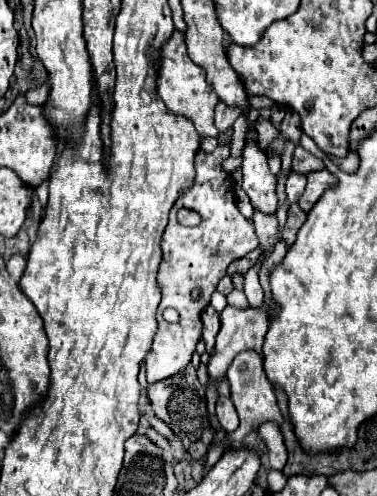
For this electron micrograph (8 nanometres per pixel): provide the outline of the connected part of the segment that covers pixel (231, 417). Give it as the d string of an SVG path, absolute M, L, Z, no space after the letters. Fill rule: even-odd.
M220 397L220 399L218 399L218 403L216 403L216 415L218 415L218 419L220 419L220 425L222 425L228 433L236 431L236 427L238 427L238 413L236 413L234 403L232 403L228 397Z

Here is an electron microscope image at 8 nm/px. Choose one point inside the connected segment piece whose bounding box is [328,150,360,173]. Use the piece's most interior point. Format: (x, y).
(349, 164)

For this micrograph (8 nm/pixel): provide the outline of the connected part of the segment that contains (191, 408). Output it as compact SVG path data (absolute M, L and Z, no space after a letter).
M188 365L184 371L178 375L172 375L170 379L158 381L154 385L148 385L146 389L148 401L152 405L152 411L158 419L162 419L174 433L180 435L186 451L194 459L204 459L210 443L212 443L212 427L208 423L208 413L206 413L206 397L204 397L204 387L200 385L196 377L196 367Z

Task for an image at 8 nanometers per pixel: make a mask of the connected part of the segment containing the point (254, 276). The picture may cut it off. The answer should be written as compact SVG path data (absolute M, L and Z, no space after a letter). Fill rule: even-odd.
M266 253L266 255L262 255L258 261L256 261L256 265L246 273L246 283L244 283L244 293L246 293L246 297L248 297L248 303L250 303L250 307L254 307L254 309L258 309L258 307L264 307L264 291L262 291L262 285L260 285L260 279L258 279L258 273L260 273L260 269L262 269L262 263L264 263L264 259L268 257L270 253Z

